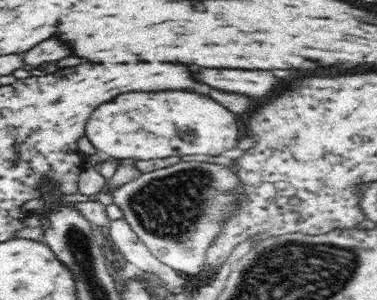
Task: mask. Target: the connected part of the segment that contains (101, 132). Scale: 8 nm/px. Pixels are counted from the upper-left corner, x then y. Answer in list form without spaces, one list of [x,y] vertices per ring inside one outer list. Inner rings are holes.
[[[132,91],[114,97],[110,103],[102,103],[98,107],[90,121],[86,123],[85,136],[100,155],[119,160],[148,161],[172,155],[195,155],[204,158],[210,155],[222,155],[224,151],[230,151],[238,143],[238,123],[236,117],[222,107],[218,101],[204,97],[194,91],[156,91],[156,93],[142,93]]]

